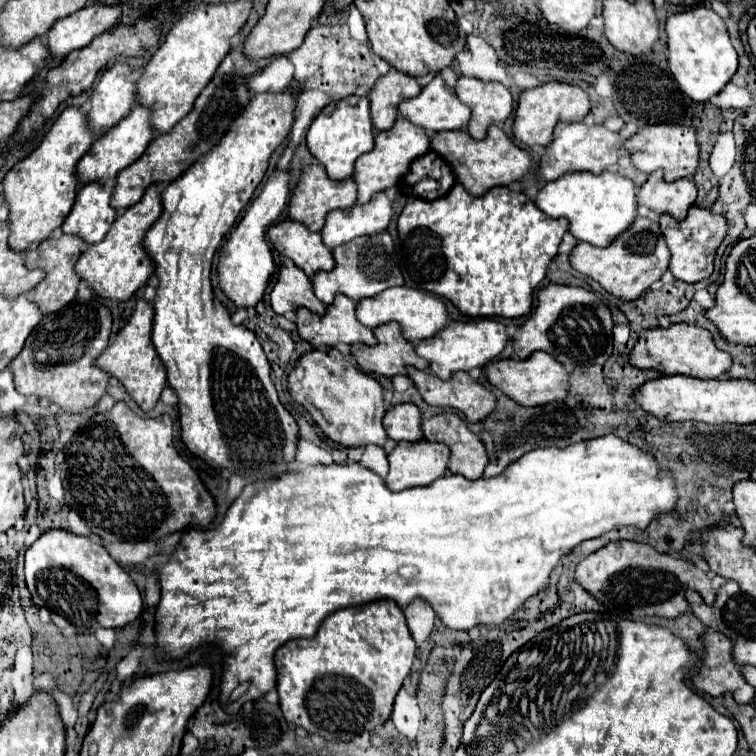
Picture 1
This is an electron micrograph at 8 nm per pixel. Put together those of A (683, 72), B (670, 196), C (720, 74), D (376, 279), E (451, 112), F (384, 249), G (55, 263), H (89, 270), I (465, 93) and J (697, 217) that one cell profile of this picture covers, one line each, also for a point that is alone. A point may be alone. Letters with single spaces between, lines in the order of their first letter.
A C
B
D F
E
G
H
I
J

